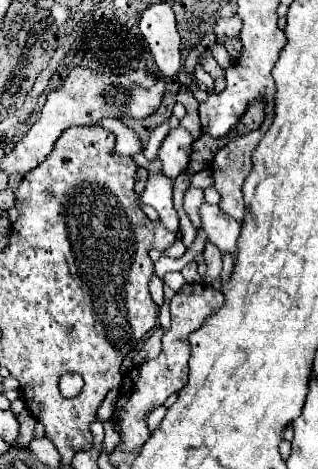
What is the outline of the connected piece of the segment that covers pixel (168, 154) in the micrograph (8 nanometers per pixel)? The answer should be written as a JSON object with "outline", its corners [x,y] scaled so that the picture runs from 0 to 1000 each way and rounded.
{"outline":[[[572,269],[528,281],[528,290],[516,294],[503,324],[497,324],[516,375],[553,380],[560,371],[572,371],[591,358],[597,328],[604,328],[604,320],[597,320],[604,303],[610,303],[604,286]]]}

